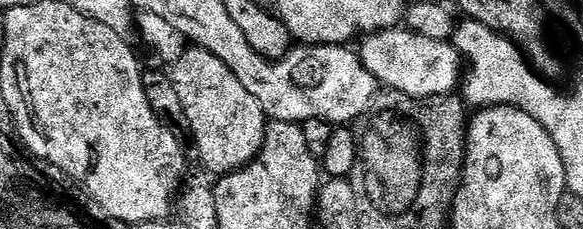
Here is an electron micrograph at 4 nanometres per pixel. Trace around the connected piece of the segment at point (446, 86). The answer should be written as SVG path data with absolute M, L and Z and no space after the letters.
M393 27L367 34L360 43L360 62L381 86L389 85L400 93L416 93L412 95L448 95L461 84L462 58L452 41L426 39L407 27Z

